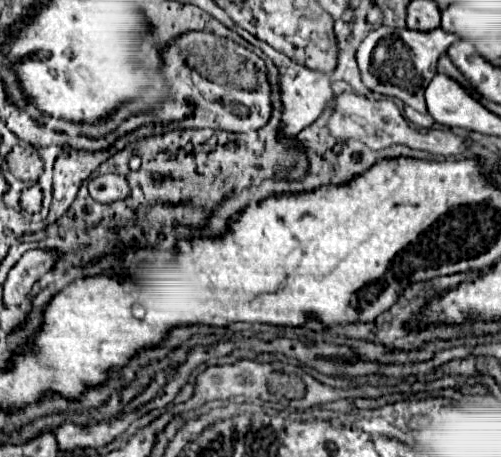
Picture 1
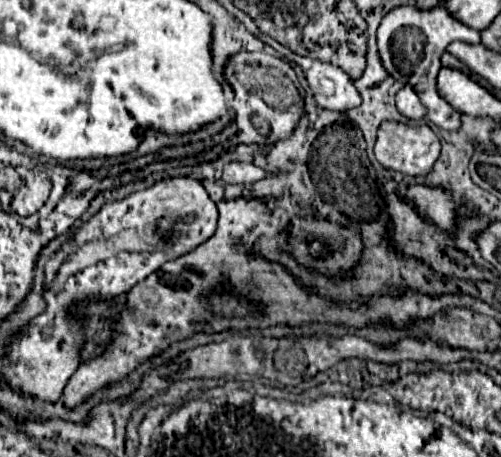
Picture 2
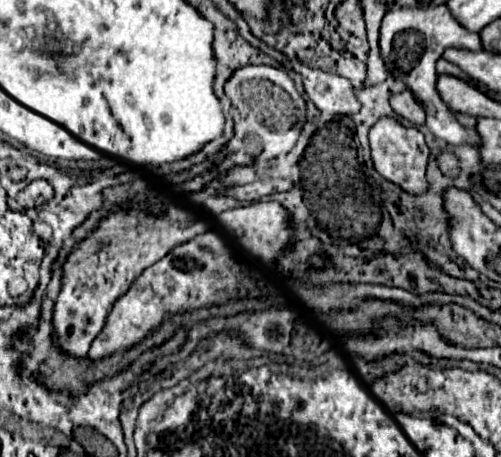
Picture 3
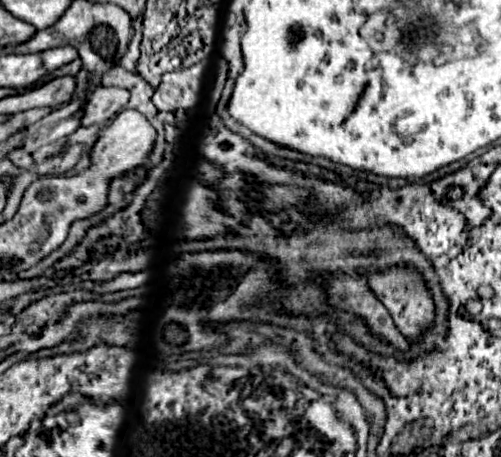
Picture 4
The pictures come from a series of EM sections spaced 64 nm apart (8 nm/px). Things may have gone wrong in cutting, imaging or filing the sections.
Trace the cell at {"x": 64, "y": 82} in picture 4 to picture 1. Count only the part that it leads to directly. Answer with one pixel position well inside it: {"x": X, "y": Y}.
{"x": 450, "y": 105}

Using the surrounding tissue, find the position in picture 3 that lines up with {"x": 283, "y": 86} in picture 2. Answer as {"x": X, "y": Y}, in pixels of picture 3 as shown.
{"x": 274, "y": 97}

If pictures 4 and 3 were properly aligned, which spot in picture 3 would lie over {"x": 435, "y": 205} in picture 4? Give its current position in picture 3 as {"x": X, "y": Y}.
{"x": 61, "y": 200}

